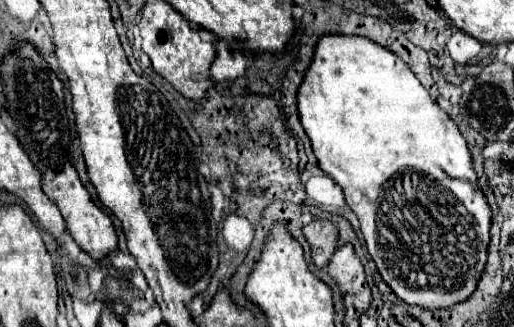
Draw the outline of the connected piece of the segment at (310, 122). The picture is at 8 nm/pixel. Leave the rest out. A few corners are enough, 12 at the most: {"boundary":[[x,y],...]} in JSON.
{"boundary":[[323,36],[301,124],[381,278],[447,310],[491,206],[399,56]]}

